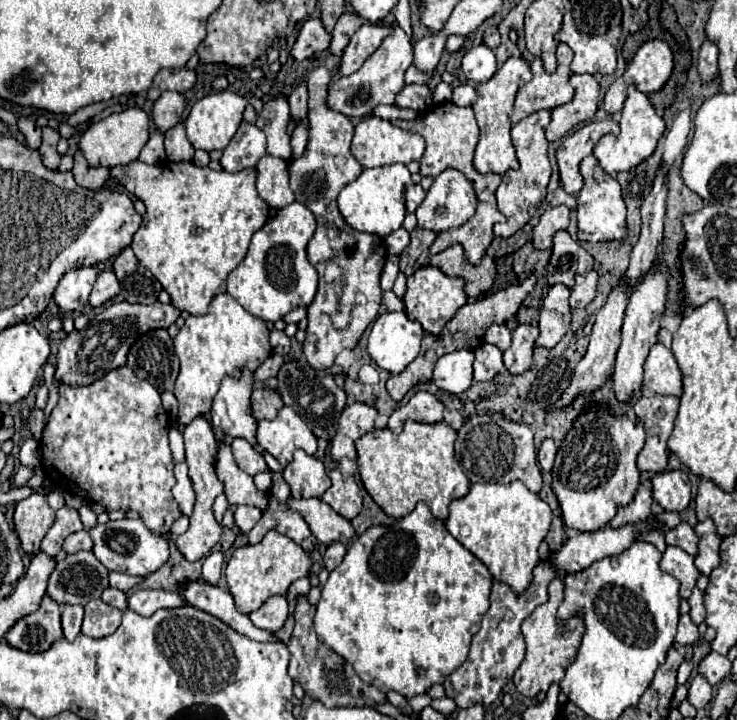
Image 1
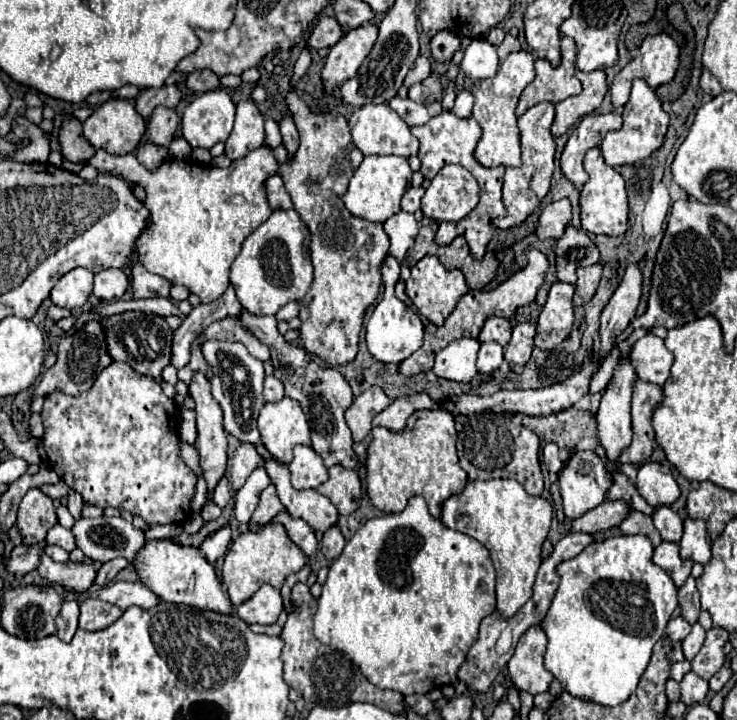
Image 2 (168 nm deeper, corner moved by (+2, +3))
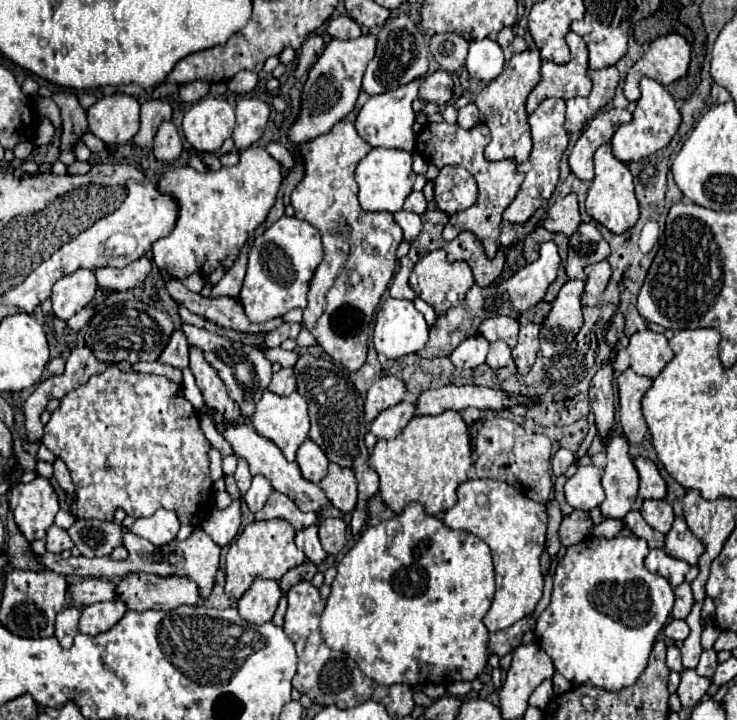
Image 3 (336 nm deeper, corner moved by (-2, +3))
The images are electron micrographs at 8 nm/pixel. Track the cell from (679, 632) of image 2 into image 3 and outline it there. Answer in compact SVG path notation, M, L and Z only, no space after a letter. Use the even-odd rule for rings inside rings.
M672 619L666 627L664 627L664 635L672 641L684 641L688 637L690 629L686 625L686 621L680 621L680 619Z

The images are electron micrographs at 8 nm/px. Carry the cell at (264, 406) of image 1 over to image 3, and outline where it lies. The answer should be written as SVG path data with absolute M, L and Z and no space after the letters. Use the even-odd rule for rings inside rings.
M290 367L290 369L280 369L278 373L274 373L268 389L270 389L272 393L278 393L278 395L290 395L292 391L296 391L294 369L292 369L292 367Z

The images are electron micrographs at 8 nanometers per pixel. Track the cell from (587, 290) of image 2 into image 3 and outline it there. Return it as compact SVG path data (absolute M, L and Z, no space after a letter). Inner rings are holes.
M598 261L586 267L586 289L582 293L582 305L596 305L610 281L610 265L608 261Z

